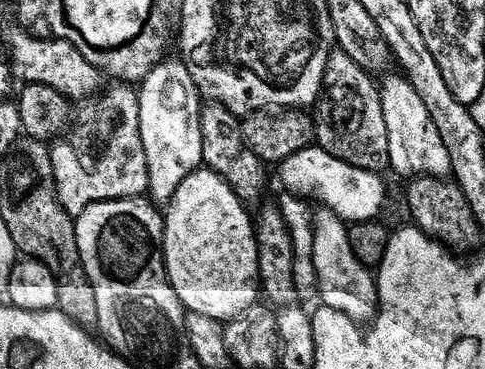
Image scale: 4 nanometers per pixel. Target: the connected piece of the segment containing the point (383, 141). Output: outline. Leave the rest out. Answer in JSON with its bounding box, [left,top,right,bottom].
[311,49,388,172]

